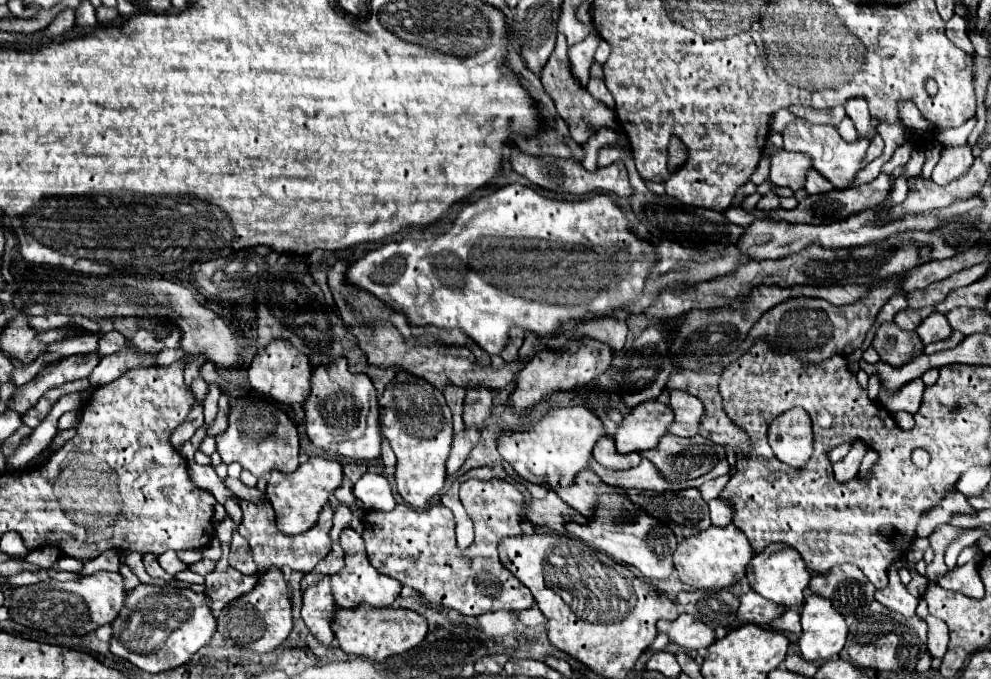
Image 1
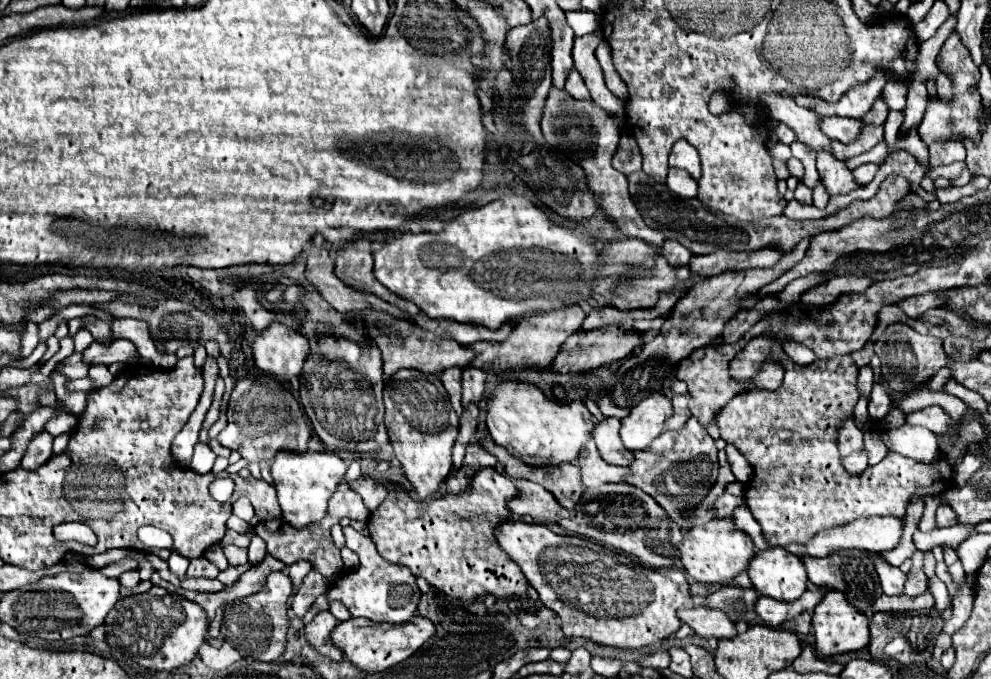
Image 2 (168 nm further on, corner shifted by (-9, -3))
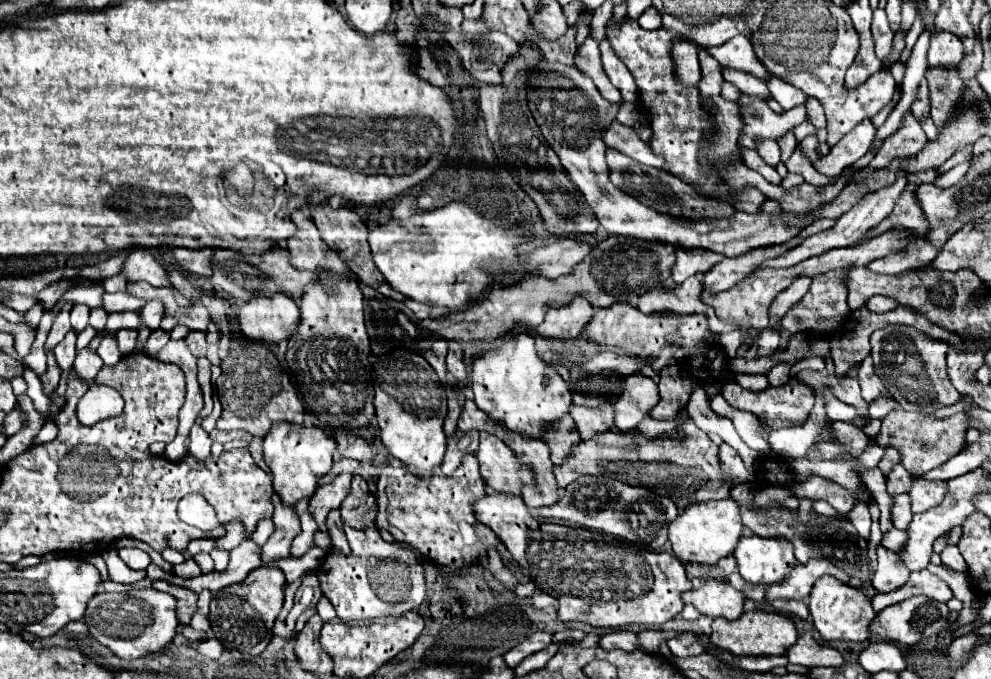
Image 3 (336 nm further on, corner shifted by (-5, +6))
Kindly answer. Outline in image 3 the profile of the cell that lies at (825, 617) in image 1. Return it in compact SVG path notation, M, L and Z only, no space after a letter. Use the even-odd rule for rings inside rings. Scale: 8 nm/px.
M819 579L815 583L815 587L813 587L811 595L809 595L809 611L811 611L811 617L813 617L815 629L821 633L821 637L825 641L855 641L855 643L867 641L869 639L867 623L871 625L871 621L875 619L875 611L871 607L869 597L861 589L845 585L839 579L827 581L827 583Z

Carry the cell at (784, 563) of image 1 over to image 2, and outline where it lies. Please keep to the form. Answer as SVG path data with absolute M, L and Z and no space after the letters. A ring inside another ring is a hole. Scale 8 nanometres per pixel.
M767 548L757 552L747 572L759 594L783 602L793 602L803 596L809 582L801 558L785 548Z

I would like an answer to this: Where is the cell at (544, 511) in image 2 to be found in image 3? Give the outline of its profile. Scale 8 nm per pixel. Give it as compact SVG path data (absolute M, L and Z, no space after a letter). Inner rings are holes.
M481 433L477 449L481 475L485 483L501 493L521 495L523 485L533 485L533 471L495 435Z

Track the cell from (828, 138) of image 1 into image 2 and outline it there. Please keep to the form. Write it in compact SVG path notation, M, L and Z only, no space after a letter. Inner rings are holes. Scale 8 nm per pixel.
M767 96L765 108L769 108L769 116L785 122L789 128L793 128L797 142L803 142L807 148L815 152L829 152L833 154L833 140L823 134L819 128L819 116L809 110L797 106L795 100L789 100L787 96Z

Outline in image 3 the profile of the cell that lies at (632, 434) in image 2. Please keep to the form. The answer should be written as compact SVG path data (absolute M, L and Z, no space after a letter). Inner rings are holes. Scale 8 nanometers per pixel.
M629 375L625 379L625 389L617 397L615 409L615 425L621 431L635 429L641 419L649 415L649 411L659 403L657 383L645 375Z

